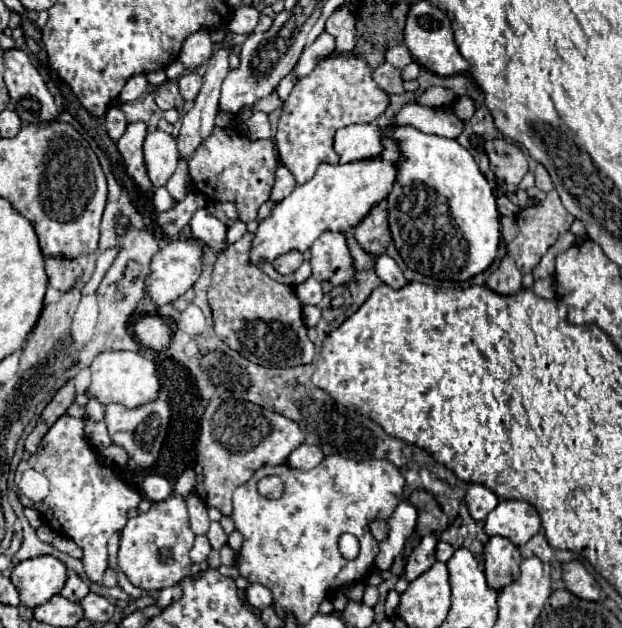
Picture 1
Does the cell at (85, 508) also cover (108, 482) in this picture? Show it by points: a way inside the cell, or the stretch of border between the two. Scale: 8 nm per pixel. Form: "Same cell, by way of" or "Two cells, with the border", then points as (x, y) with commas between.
Same cell, by way of (99, 510)

